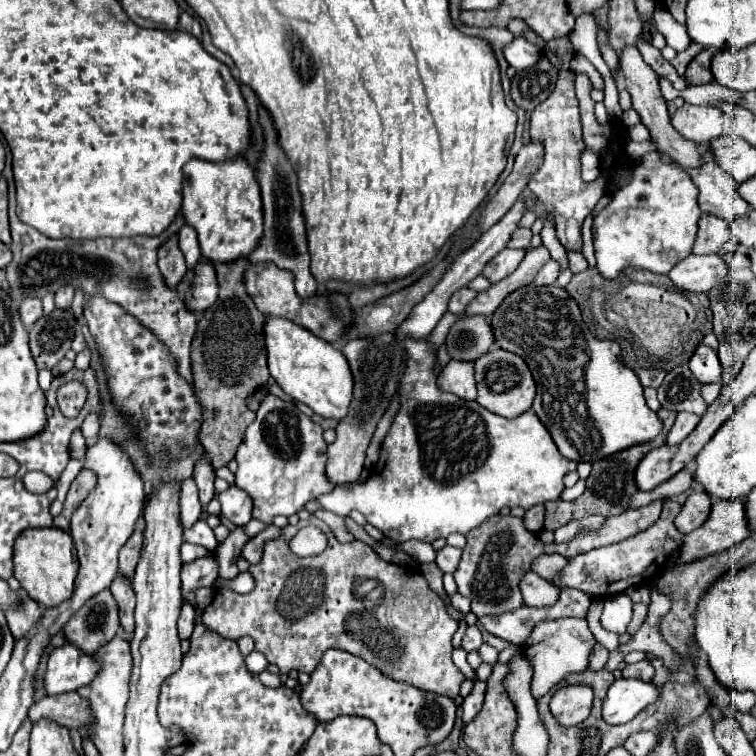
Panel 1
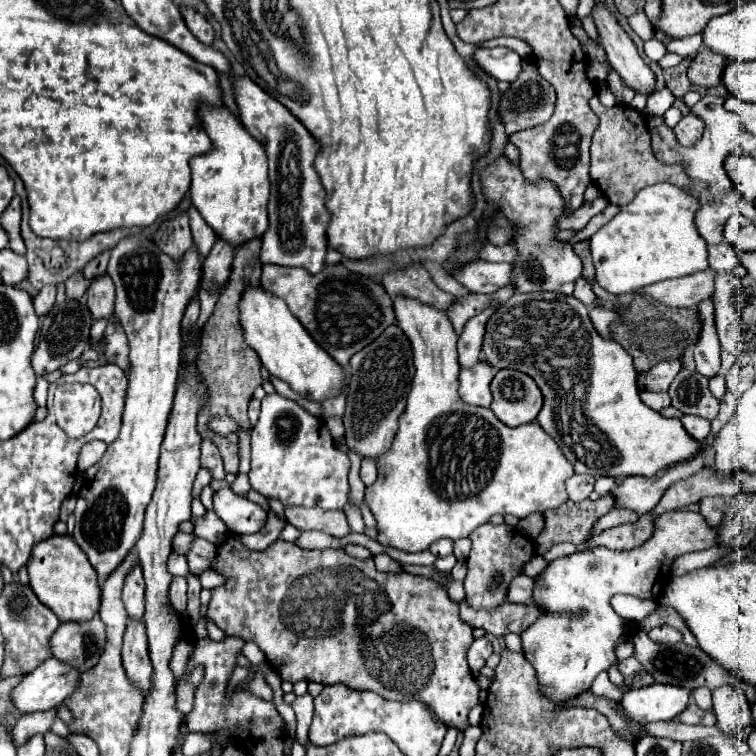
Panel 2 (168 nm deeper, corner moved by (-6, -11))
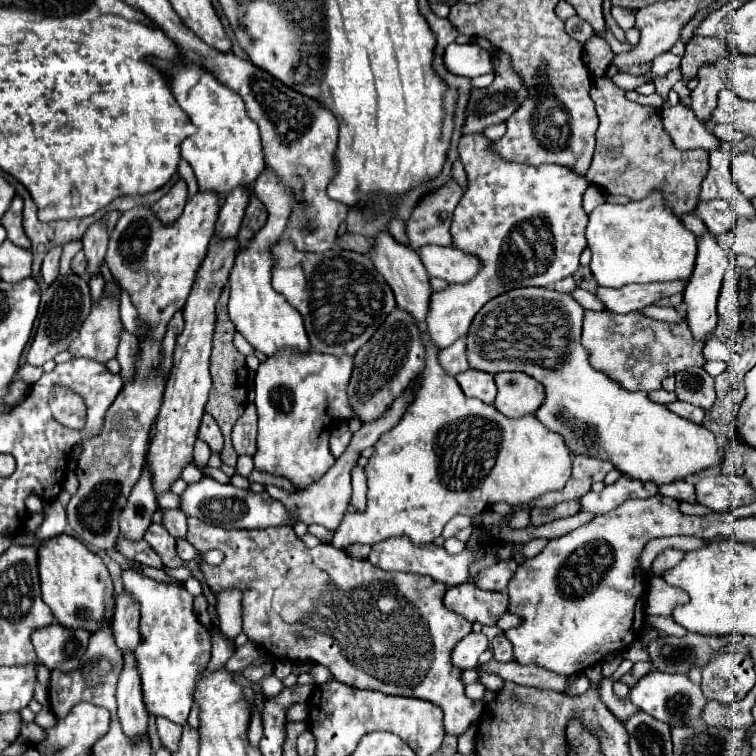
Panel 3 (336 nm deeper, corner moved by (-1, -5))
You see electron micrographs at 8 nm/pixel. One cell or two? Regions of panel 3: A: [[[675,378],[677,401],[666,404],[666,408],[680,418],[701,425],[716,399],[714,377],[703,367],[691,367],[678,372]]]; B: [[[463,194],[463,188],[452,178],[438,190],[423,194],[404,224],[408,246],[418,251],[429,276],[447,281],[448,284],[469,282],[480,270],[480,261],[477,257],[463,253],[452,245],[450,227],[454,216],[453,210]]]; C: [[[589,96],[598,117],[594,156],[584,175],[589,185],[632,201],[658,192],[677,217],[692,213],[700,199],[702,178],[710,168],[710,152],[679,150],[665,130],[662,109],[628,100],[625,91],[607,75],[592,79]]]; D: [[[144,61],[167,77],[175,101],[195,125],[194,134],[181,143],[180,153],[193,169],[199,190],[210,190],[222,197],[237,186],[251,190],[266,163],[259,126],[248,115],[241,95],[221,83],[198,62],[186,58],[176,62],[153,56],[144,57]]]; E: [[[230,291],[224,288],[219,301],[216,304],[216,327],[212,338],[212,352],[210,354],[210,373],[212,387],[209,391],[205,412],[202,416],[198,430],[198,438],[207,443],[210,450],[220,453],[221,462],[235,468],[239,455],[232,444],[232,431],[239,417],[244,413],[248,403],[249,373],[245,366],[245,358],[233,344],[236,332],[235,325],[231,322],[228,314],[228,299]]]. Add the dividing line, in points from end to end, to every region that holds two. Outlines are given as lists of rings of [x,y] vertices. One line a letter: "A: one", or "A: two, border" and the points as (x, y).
A: two, border (677, 400), (693, 403), (707, 411)
B: two, border (452, 245), (426, 244), (417, 250)
C: one
D: one
E: two, border (205, 411), (214, 419), (222, 433), (223, 445), (220, 452)

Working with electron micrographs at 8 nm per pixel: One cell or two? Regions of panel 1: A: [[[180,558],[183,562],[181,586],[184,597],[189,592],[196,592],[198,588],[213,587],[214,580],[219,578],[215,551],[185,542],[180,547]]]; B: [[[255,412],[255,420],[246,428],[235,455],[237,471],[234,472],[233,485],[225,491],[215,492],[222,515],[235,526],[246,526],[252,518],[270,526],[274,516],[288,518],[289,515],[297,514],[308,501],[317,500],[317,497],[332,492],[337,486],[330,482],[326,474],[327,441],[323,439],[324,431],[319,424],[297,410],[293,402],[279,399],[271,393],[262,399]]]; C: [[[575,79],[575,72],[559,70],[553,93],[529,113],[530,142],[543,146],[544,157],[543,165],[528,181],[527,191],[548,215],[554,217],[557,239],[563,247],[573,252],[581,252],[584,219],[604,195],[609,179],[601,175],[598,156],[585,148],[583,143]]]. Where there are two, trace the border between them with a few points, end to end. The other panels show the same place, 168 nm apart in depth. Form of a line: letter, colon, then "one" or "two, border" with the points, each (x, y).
A: two, border (209, 551), (197, 559), (183, 563)
B: two, border (233, 485), (241, 488), (249, 496), (252, 502), (251, 514), (253, 517)
C: two, border (585, 148), (580, 156), (580, 177), (585, 182), (588, 182), (597, 179), (600, 173)

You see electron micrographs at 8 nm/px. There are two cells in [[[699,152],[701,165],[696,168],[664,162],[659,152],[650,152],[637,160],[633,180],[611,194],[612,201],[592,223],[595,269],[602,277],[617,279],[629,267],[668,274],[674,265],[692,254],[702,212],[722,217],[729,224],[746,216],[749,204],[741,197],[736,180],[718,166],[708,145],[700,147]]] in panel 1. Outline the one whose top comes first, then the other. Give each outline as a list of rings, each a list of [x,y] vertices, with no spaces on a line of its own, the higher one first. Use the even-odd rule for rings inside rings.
[[[709,146],[700,147],[700,162],[696,168],[683,168],[699,189],[698,205],[702,212],[722,217],[730,224],[746,216],[749,204],[739,193],[739,186],[730,173],[716,163]]]
[[[659,152],[648,153],[644,156],[641,156],[639,160],[637,160],[637,165],[635,168],[635,172],[633,172],[633,180],[628,182],[623,187],[620,187],[617,191],[611,194],[612,201],[598,213],[594,217],[592,223],[592,235],[593,235],[593,247],[595,250],[595,259],[596,259],[596,267],[598,272],[601,273],[602,277],[608,280],[617,279],[619,275],[623,274],[624,270],[627,268],[635,268],[635,269],[643,269],[645,271],[650,271],[652,273],[658,273],[660,275],[668,274],[670,269],[674,267],[678,262],[683,261],[688,255],[692,254],[692,249],[694,246],[694,242],[697,239],[697,230],[698,230],[698,219],[700,219],[700,215],[702,213],[701,209],[698,205],[698,195],[699,189],[694,185],[694,182],[690,179],[688,173],[683,171],[683,167],[679,166],[679,164],[669,164],[669,162],[662,161]]]

